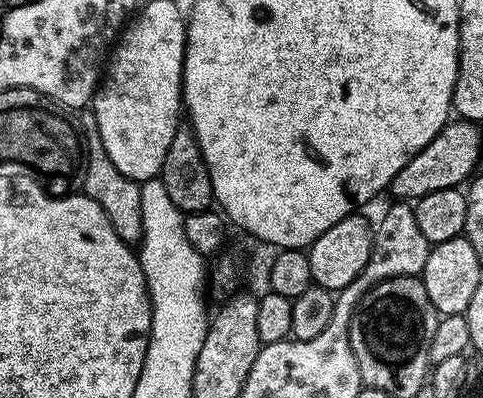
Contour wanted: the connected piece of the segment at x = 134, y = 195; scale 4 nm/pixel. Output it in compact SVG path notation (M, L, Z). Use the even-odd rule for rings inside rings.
M80 111L77 123L83 134L87 162L85 178L81 185L82 191L91 200L95 200L97 206L101 206L101 210L105 210L105 218L109 218L113 230L117 230L117 238L121 238L121 242L132 246L138 245L143 239L140 181L125 178L125 174L121 174L121 170L117 170L117 166L113 166L109 154L105 154L105 146L101 142L101 134L97 130L97 118L94 111Z

